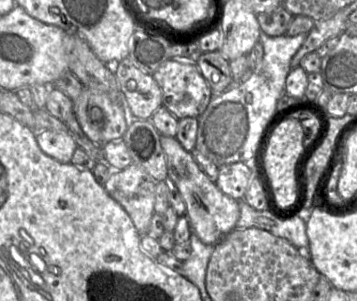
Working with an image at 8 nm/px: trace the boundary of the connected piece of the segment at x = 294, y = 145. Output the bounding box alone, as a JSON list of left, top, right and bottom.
[264,118,305,207]

